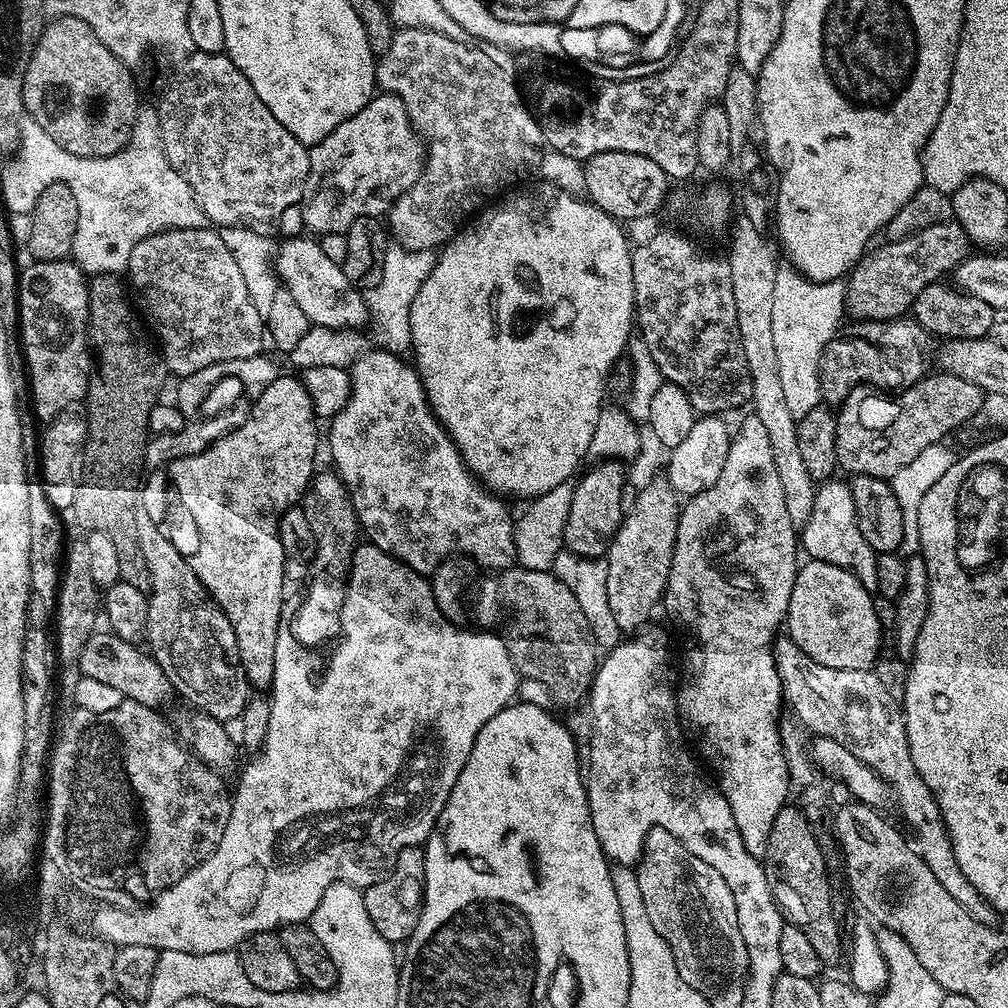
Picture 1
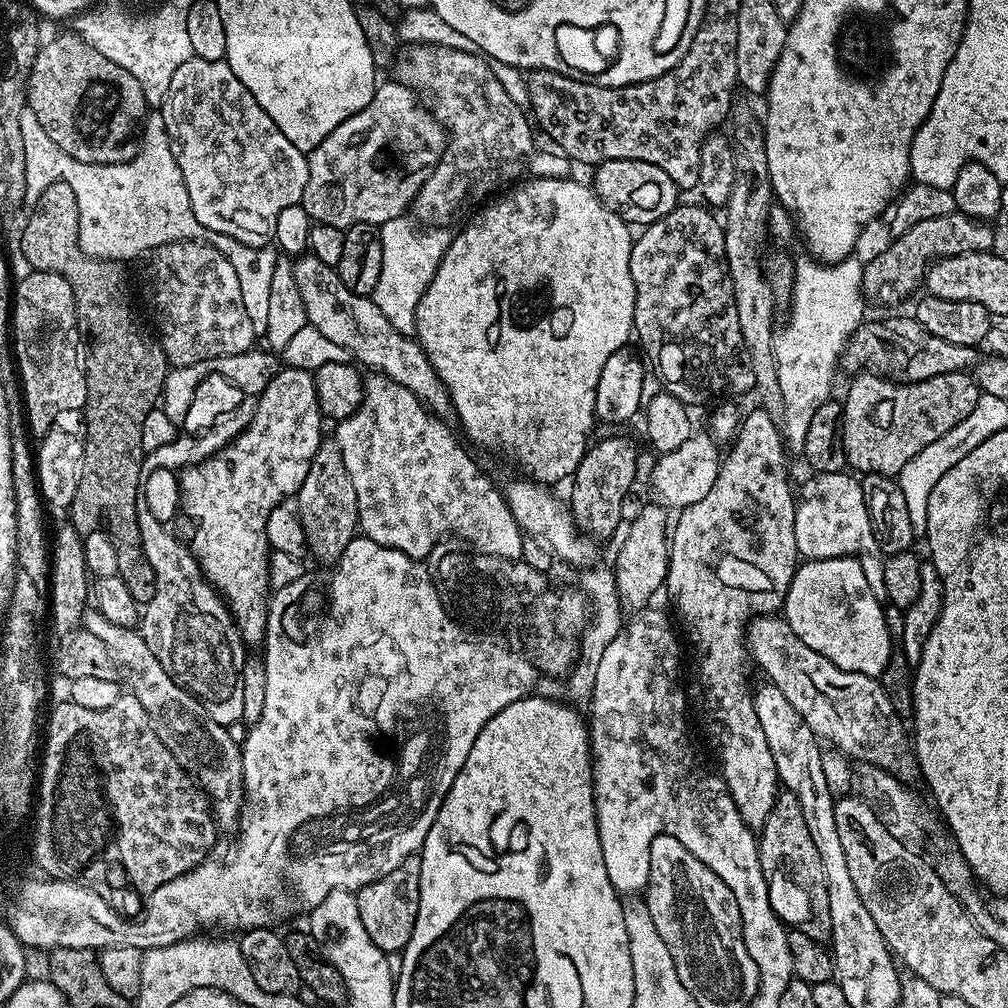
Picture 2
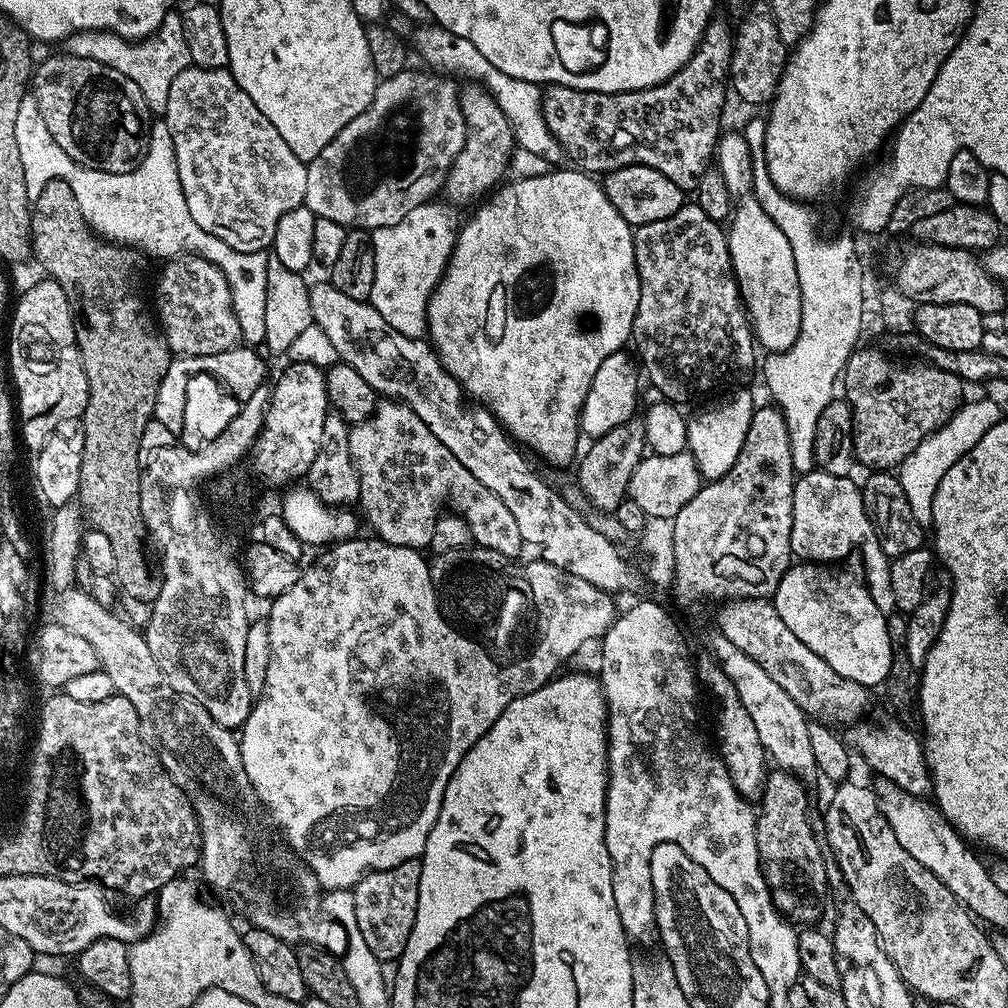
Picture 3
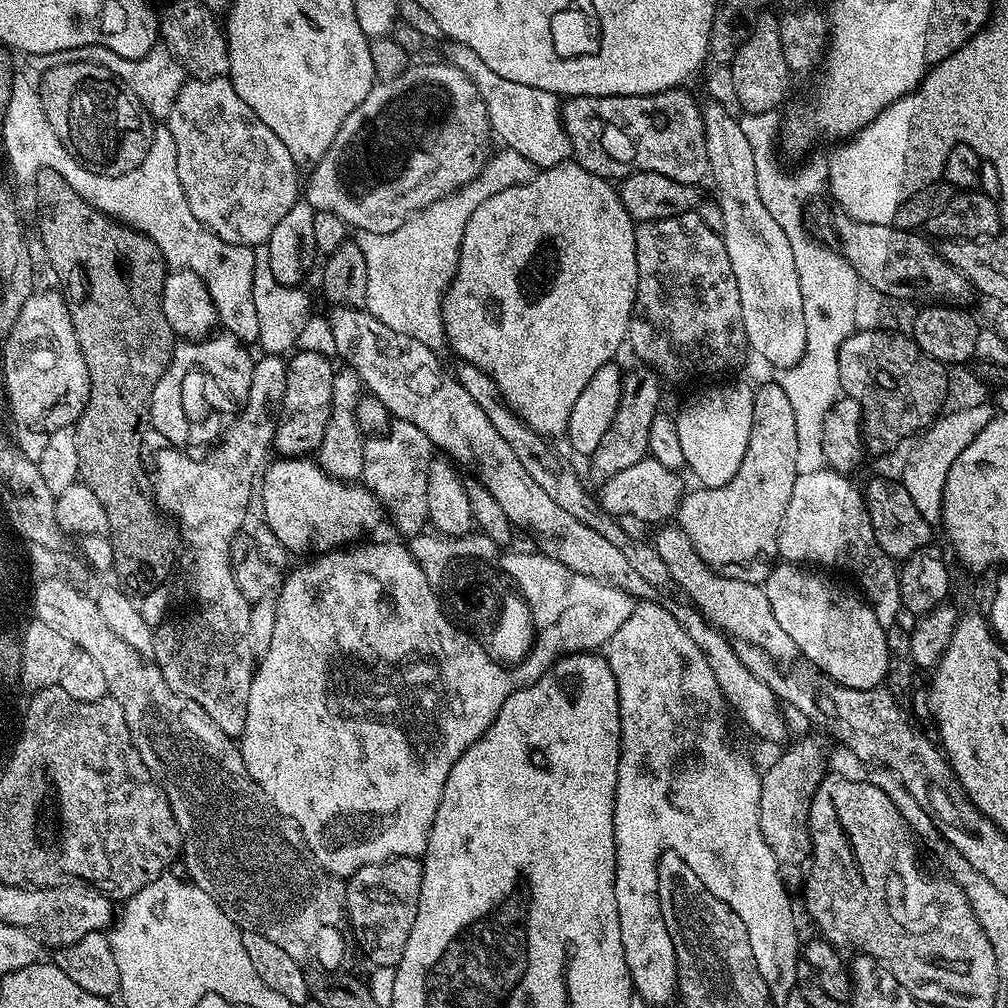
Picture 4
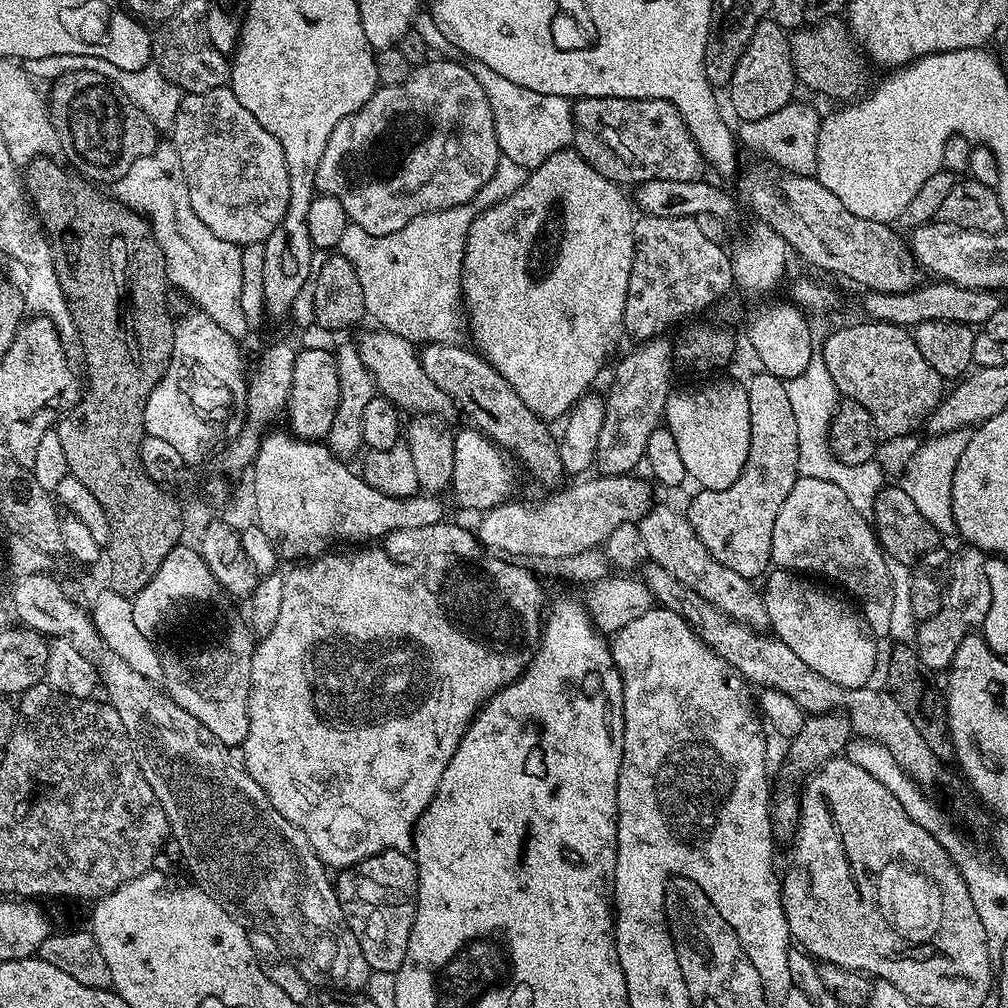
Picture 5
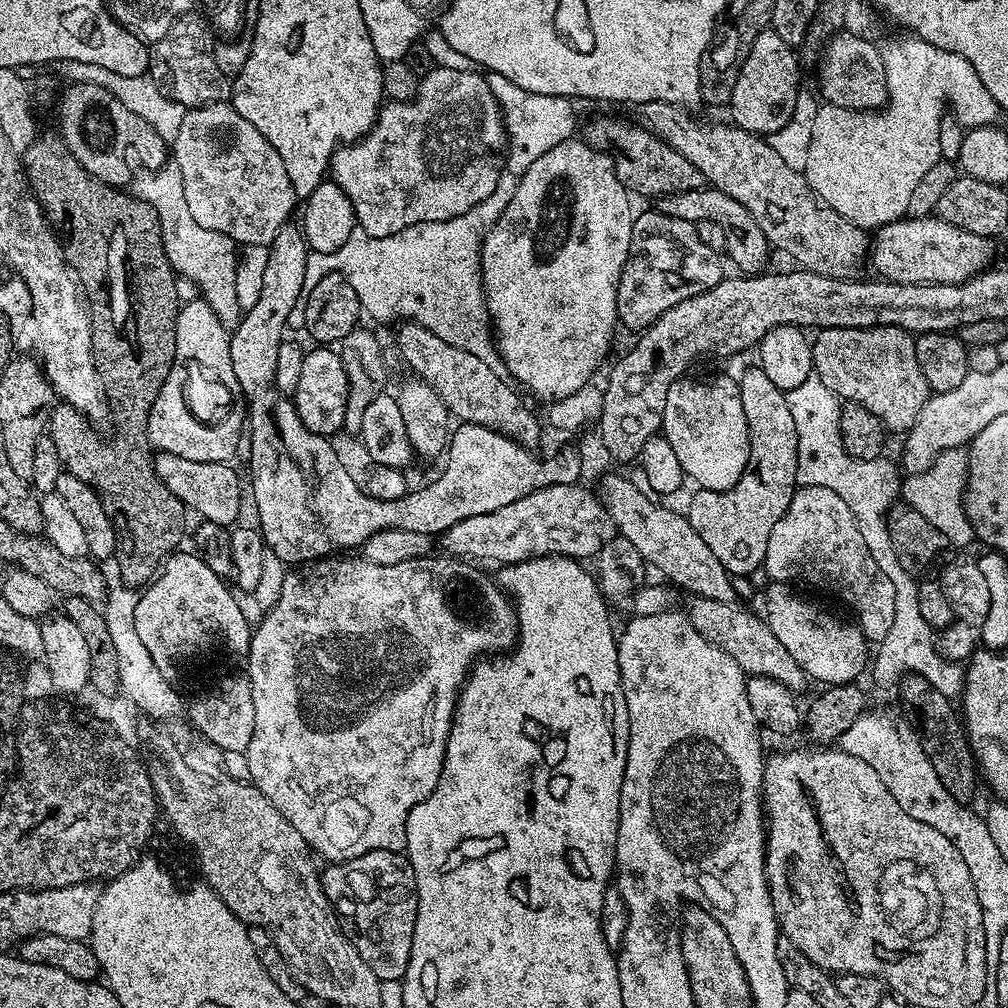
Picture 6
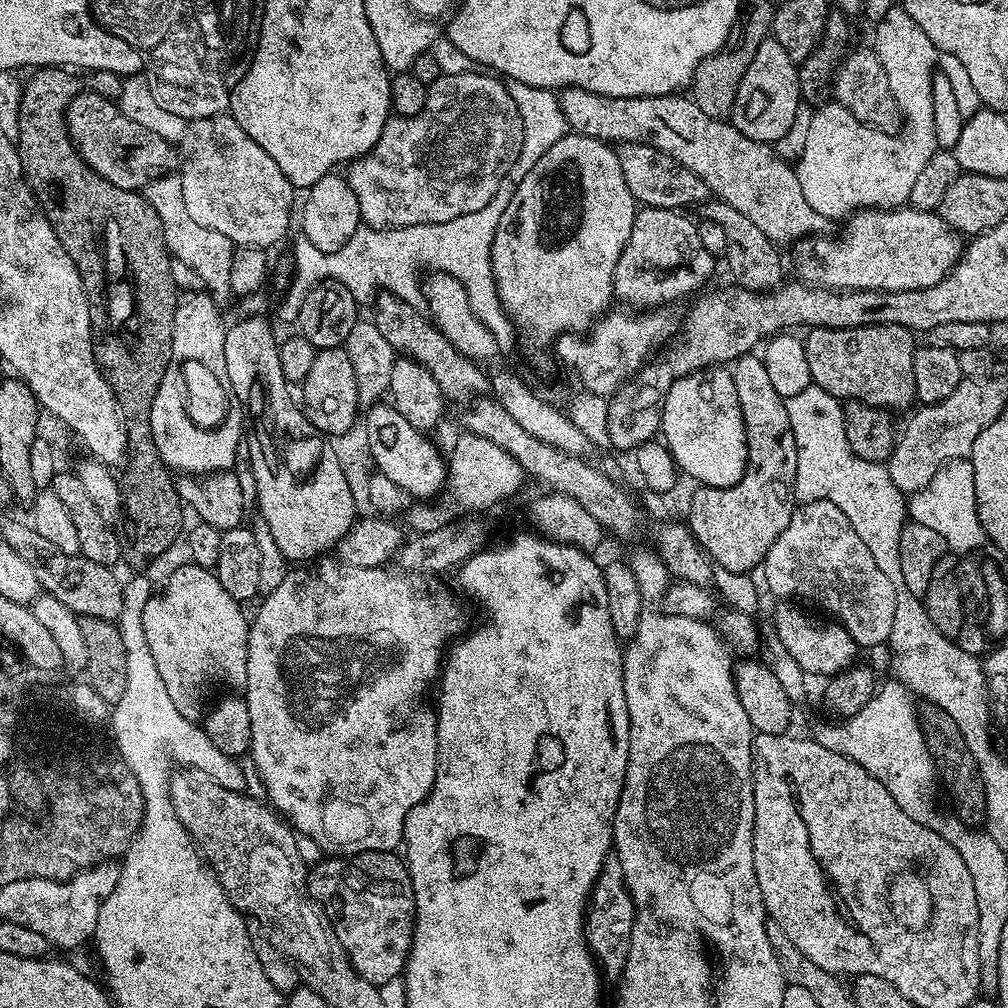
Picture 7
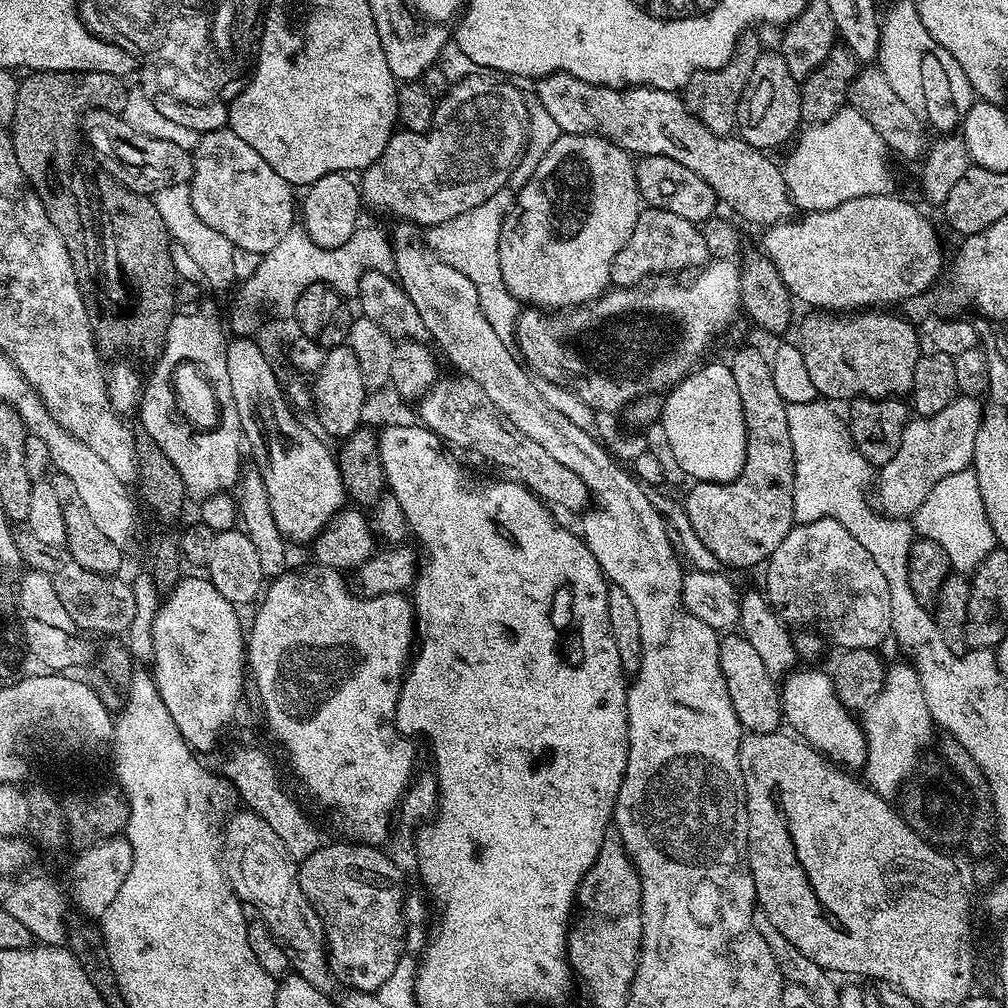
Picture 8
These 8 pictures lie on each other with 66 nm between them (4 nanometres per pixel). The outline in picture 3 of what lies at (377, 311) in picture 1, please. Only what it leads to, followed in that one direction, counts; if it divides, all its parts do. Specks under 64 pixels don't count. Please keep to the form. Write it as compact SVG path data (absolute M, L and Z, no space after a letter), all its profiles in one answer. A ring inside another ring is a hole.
M429 202L414 206L402 222L394 226L371 229L374 250L374 286L370 286L368 300L398 330L417 338L428 331L428 303L432 291L444 277L448 259L456 245L458 231L457 209L447 202Z

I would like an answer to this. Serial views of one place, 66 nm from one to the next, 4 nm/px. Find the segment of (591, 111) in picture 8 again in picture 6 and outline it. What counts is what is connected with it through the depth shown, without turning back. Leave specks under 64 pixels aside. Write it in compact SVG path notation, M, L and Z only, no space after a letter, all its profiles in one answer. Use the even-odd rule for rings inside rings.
M659 100L643 105L639 109L639 119L643 127L653 132L678 150L690 163L704 175L705 181L711 187L722 190L722 194L730 194L734 202L742 202L746 210L750 210L754 222L762 226L762 234L766 234L769 245L797 260L799 267L806 272L817 272L823 276L833 276L835 280L851 277L859 270L870 256L870 236L865 229L858 227L854 222L842 218L838 210L834 210L816 197L816 193L808 184L803 171L786 166L778 154L768 145L763 135L747 132L733 126L731 123L707 124L704 120L695 120L687 107L678 104L667 104Z

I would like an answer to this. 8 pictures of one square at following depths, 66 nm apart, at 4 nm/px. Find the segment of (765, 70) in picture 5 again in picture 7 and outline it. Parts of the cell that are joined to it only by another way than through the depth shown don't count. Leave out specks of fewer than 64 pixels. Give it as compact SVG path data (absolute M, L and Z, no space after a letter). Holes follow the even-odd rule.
M769 38L762 42L762 46L758 46L746 74L742 74L742 82L738 82L738 98L734 98L730 117L731 124L739 132L746 134L746 138L754 138L754 142L775 145L776 140L782 138L782 134L786 134L786 130L790 130L790 126L794 126L794 118L802 107L797 67L797 64L790 58L790 54L782 47L782 42Z

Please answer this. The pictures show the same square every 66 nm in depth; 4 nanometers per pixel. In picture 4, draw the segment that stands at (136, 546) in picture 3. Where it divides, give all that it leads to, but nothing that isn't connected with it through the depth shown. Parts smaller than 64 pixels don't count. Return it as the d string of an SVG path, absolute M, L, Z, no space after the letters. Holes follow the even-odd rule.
M42 170L35 178L35 188L40 240L57 278L64 283L62 295L68 301L70 322L74 322L74 334L86 358L86 370L90 370L90 398L74 425L79 479L94 490L102 510L106 510L106 532L112 541L111 571L116 572L115 583L129 594L143 594L165 583L164 579L172 568L172 551L176 544L178 548L177 529L156 507L150 472L144 469L146 460L140 454L142 425L154 386L158 386L158 378L162 378L172 365L172 351L178 343L178 337L170 330L170 322L166 322L160 301L166 275L164 256L149 236L119 224L74 194L70 182L66 182L62 174Z

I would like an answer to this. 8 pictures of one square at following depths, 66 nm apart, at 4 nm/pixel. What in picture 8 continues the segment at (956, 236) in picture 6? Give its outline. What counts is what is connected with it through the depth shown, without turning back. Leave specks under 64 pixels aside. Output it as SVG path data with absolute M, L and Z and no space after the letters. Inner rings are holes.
M892 195L850 198L850 202L842 202L834 210L800 214L765 231L768 233L764 236L763 255L774 262L782 282L799 303L801 300L812 304L808 306L816 310L868 310L873 306L899 305L924 295L937 283L944 252L935 226L910 201Z

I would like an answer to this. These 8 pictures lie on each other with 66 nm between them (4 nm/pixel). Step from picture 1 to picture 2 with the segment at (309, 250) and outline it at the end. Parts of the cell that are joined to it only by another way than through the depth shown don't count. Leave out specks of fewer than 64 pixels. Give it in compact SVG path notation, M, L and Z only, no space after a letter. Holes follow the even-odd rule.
M313 254L301 255L293 263L292 270L309 325L320 330L330 342L346 349L357 365L378 370L379 375L389 376L394 382L406 386L406 390L424 401L424 407L433 416L448 418L453 415L450 394L442 378L438 378L434 366L430 366L430 358L422 350L420 341L394 330L394 326L390 326L390 318L378 310L371 296L351 292L335 267L324 265Z

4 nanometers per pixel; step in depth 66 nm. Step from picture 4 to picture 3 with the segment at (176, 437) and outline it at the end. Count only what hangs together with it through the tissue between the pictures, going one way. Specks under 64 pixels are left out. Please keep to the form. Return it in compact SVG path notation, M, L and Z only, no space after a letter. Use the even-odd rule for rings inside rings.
M237 346L220 354L206 354L205 356L176 356L172 365L166 370L166 378L162 378L162 386L158 386L158 398L154 398L153 417L162 422L167 429L180 433L180 408L184 408L184 386L192 368L208 368L209 372L216 372L220 380L228 380L228 384L236 384L236 392L240 392L241 402L248 400L258 386L266 382L268 368L259 356L257 349L252 346Z

